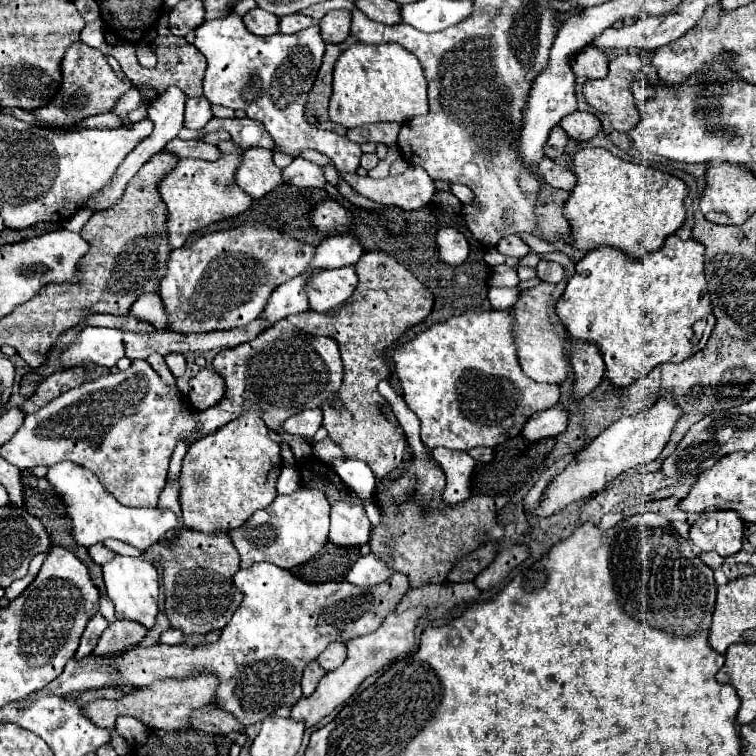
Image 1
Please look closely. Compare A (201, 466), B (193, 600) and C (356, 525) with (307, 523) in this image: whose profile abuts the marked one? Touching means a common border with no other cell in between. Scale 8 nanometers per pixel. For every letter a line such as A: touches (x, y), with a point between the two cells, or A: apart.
A: touches (252, 514)
B: touches (235, 548)
C: touches (329, 522)

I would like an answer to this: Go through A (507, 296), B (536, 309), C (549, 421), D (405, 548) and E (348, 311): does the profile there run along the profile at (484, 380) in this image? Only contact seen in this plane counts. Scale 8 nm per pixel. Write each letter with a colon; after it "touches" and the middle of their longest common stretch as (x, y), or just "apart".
A: touches (499, 309)
B: touches (518, 355)
C: touches (533, 414)
D: touches (424, 445)
E: touches (385, 356)

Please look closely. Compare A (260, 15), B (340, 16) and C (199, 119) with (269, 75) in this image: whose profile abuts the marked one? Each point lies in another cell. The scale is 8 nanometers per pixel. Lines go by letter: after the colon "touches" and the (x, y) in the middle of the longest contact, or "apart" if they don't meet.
A: touches (254, 33)
B: touches (320, 33)
C: touches (208, 99)

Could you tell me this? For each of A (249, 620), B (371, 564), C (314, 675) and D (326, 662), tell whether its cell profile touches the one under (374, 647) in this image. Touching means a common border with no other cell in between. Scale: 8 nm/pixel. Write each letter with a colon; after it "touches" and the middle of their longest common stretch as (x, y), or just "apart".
A: touches (374, 629)
B: apart
C: touches (315, 688)
D: touches (343, 662)

